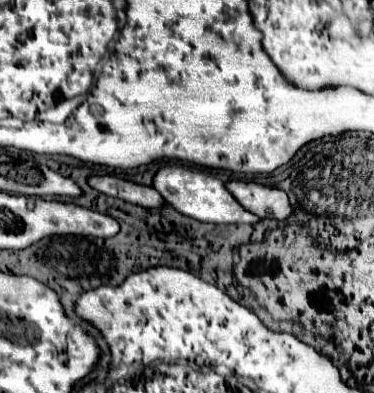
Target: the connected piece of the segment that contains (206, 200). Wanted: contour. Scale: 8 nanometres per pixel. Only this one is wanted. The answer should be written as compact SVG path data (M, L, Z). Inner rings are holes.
M165 165L161 167L153 177L153 189L159 191L159 195L165 199L167 205L177 209L179 213L207 223L257 223L259 217L243 209L237 199L227 191L225 183L221 183L217 177L207 175L203 171L191 171L181 165Z

